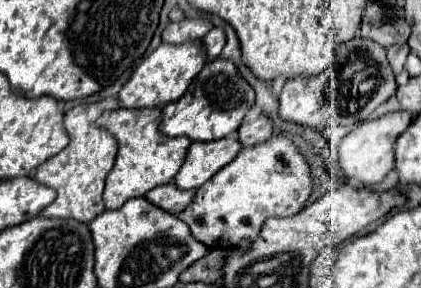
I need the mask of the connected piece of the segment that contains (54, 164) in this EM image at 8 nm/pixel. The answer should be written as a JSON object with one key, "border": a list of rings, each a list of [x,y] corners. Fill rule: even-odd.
{"border":[[[107,98],[95,104],[77,104],[63,116],[63,126],[69,136],[69,144],[53,158],[45,160],[35,174],[35,180],[43,186],[49,186],[57,192],[57,200],[39,212],[41,218],[73,218],[77,222],[89,224],[97,214],[105,212],[101,192],[105,186],[105,176],[113,168],[115,154],[117,154],[117,142],[113,136],[101,128],[95,126],[97,116],[103,110],[115,110],[119,108],[117,98]]]}

